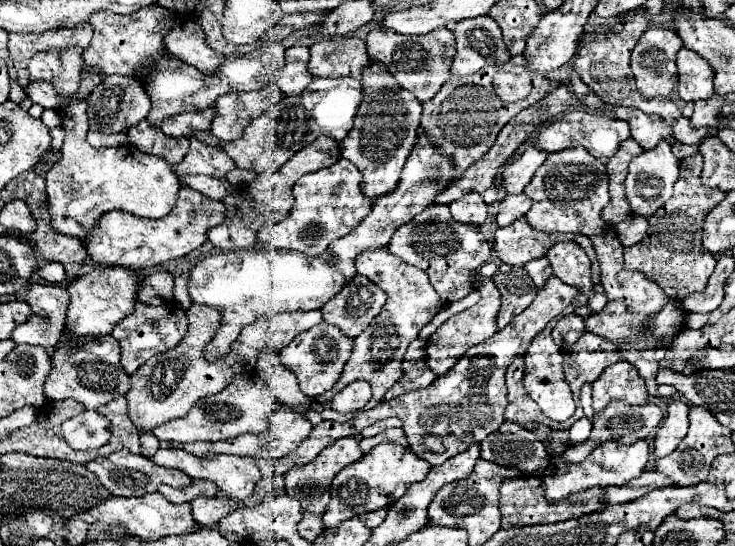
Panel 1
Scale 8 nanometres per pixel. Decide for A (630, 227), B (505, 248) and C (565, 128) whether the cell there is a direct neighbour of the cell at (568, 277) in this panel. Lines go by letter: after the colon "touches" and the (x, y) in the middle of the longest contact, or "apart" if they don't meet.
A: apart
B: touches (583, 250)
C: apart

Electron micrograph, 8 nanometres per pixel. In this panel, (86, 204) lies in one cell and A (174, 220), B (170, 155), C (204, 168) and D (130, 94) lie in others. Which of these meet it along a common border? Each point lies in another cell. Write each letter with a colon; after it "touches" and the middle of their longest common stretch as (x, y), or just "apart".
A: touches (133, 214)
B: touches (150, 154)
C: touches (176, 176)
D: touches (86, 113)

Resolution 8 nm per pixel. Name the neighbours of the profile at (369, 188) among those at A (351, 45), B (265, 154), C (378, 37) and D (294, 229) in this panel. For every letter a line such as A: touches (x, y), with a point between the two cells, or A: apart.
A: touches (362, 68)
B: touches (356, 114)
C: touches (390, 75)
D: touches (362, 177)

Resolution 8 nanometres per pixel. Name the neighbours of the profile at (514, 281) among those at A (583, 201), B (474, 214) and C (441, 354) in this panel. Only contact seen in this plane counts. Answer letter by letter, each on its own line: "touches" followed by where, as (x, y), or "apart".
A: apart
B: apart
C: touches (500, 302)

